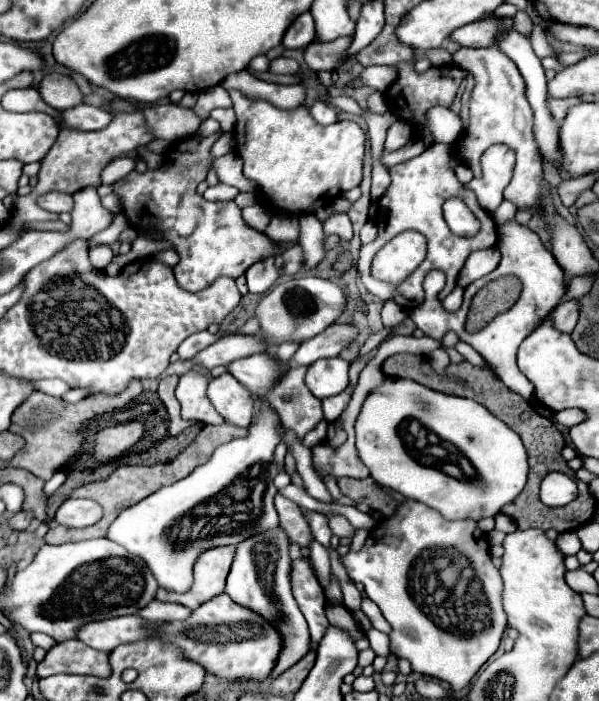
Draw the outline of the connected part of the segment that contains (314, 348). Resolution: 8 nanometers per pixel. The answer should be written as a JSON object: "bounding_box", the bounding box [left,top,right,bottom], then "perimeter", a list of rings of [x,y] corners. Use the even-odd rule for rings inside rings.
{"bounding_box":[291,323,357,365],"perimeter":[[[333,323],[317,337],[303,341],[291,359],[291,365],[311,365],[325,357],[337,357],[345,347],[353,343],[357,329],[353,325]]]}

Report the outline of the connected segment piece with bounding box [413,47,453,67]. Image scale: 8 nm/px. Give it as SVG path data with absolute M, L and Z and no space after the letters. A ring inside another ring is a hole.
M437 47L437 49L427 49L427 51L415 51L413 55L413 61L419 61L421 57L427 57L431 61L433 67L443 67L443 65L449 65L453 61L453 57L443 49L443 47Z

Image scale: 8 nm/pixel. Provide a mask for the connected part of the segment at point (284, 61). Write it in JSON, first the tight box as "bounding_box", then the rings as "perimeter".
{"bounding_box":[271,57,299,75],"perimeter":[[[277,57],[271,61],[271,73],[283,73],[283,75],[293,75],[299,71],[299,63],[291,57]]]}

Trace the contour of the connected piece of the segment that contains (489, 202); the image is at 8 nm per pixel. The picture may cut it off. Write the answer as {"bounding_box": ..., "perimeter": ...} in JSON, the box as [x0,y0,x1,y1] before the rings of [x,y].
{"bounding_box":[463,145,515,213],"perimeter":[[[492,145],[481,156],[483,177],[471,179],[463,187],[475,191],[481,207],[493,213],[503,201],[503,189],[512,178],[515,162],[515,153],[508,146]]]}

